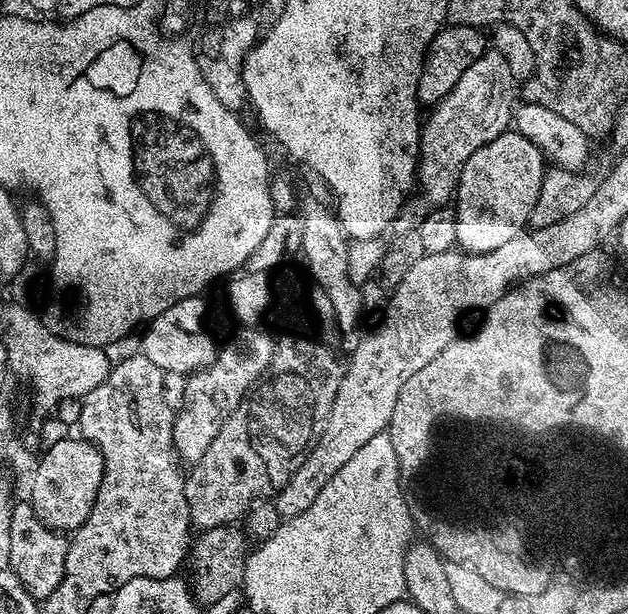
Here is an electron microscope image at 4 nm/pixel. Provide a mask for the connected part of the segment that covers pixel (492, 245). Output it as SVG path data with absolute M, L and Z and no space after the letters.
M506 131L477 148L461 171L453 198L458 248L465 253L493 251L509 243L513 235L524 232L531 220L533 203L537 203L544 172L544 153L519 132Z

